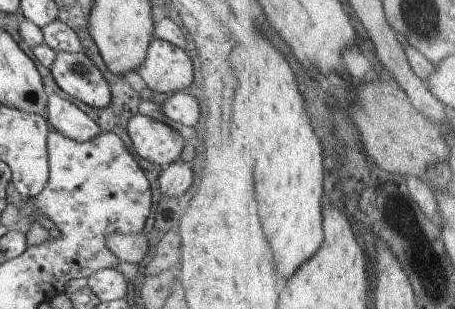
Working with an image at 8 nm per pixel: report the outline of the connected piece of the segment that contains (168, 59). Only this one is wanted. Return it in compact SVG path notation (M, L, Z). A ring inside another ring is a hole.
M154 39L137 73L152 91L172 94L190 87L194 67L184 48Z

